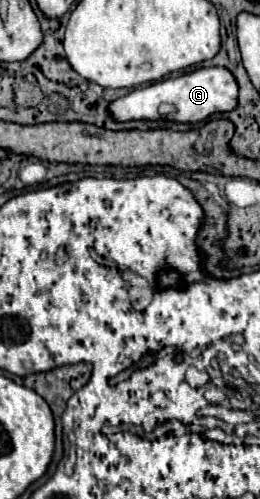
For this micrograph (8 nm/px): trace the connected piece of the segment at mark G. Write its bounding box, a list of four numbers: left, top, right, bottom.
[108,68,238,124]

